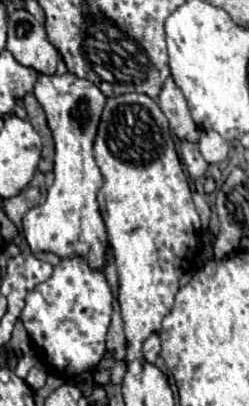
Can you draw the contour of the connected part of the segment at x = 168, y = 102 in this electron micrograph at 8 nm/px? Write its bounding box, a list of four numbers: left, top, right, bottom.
[158,78,200,142]

